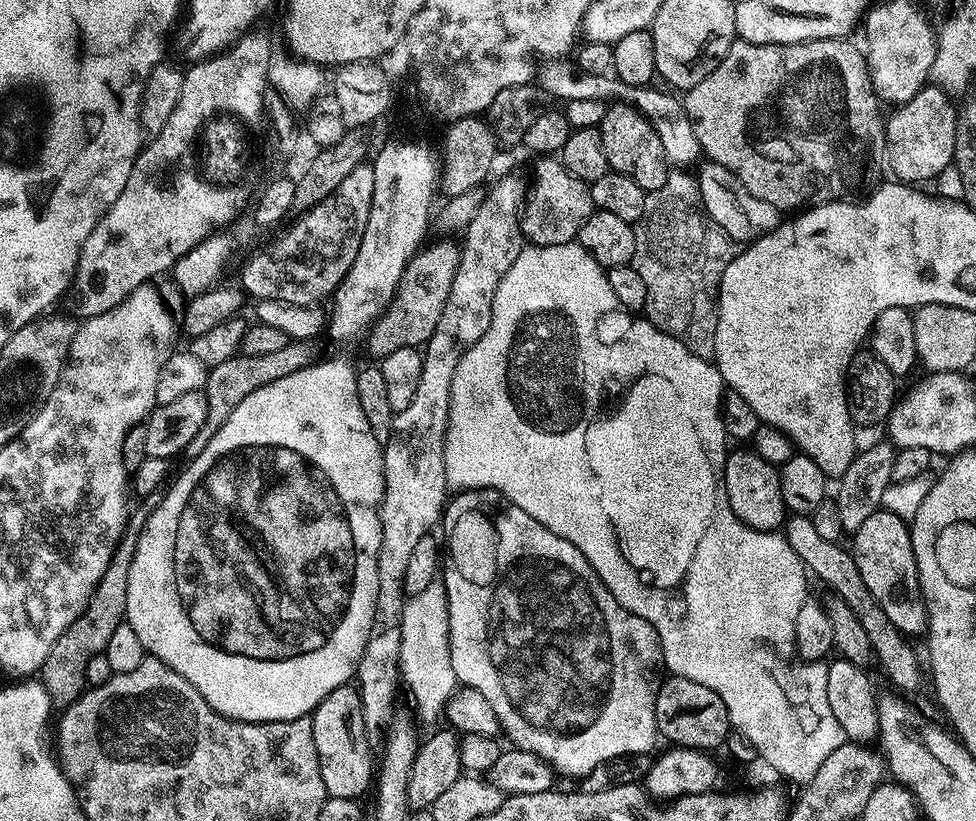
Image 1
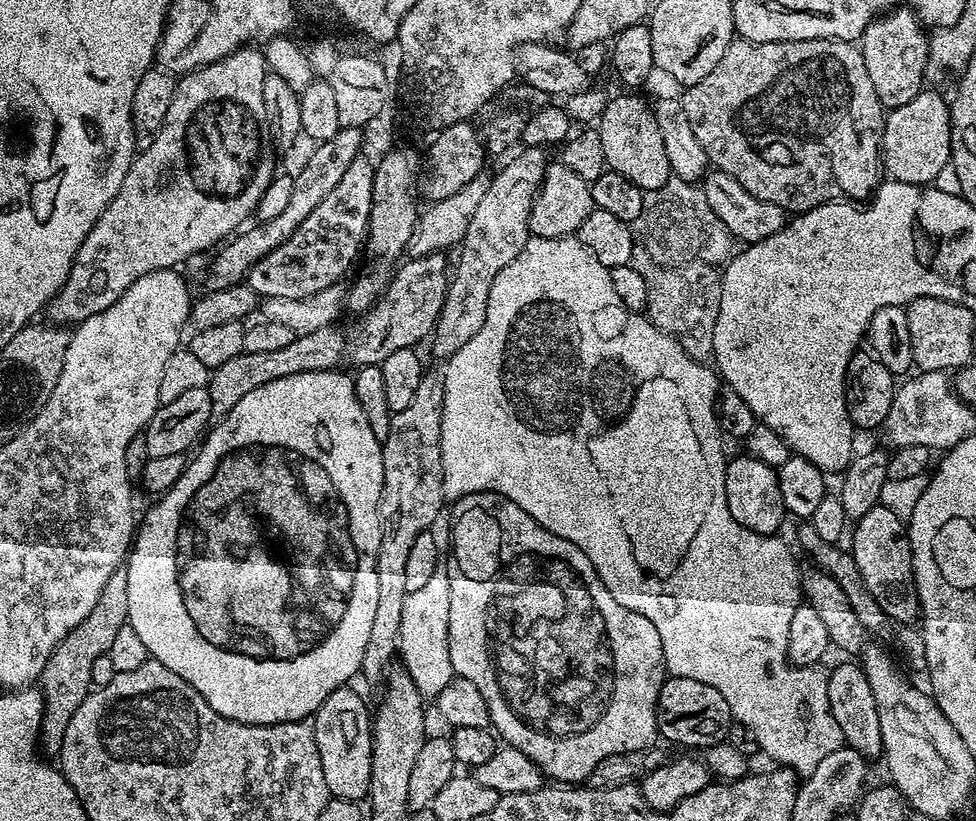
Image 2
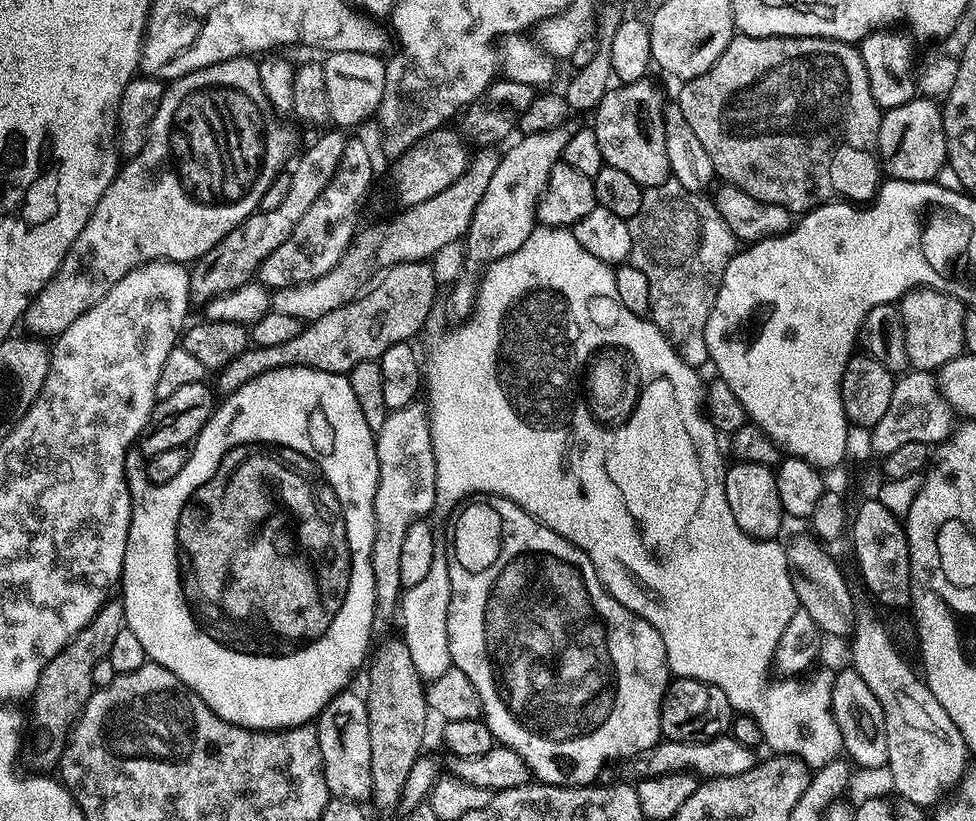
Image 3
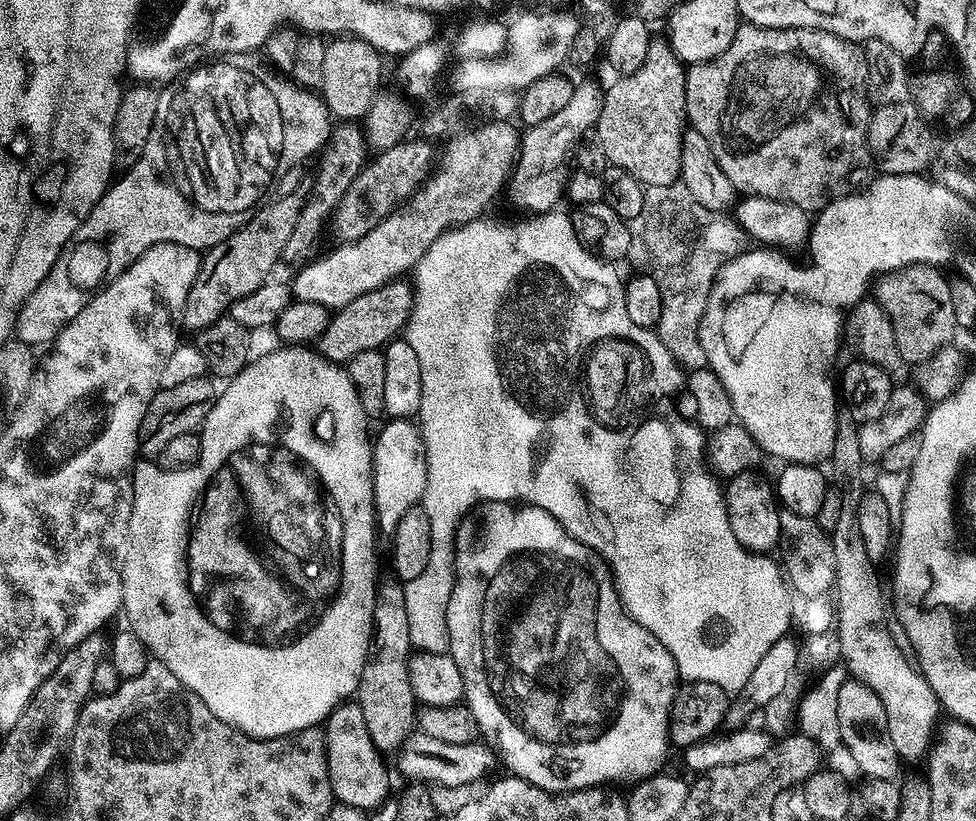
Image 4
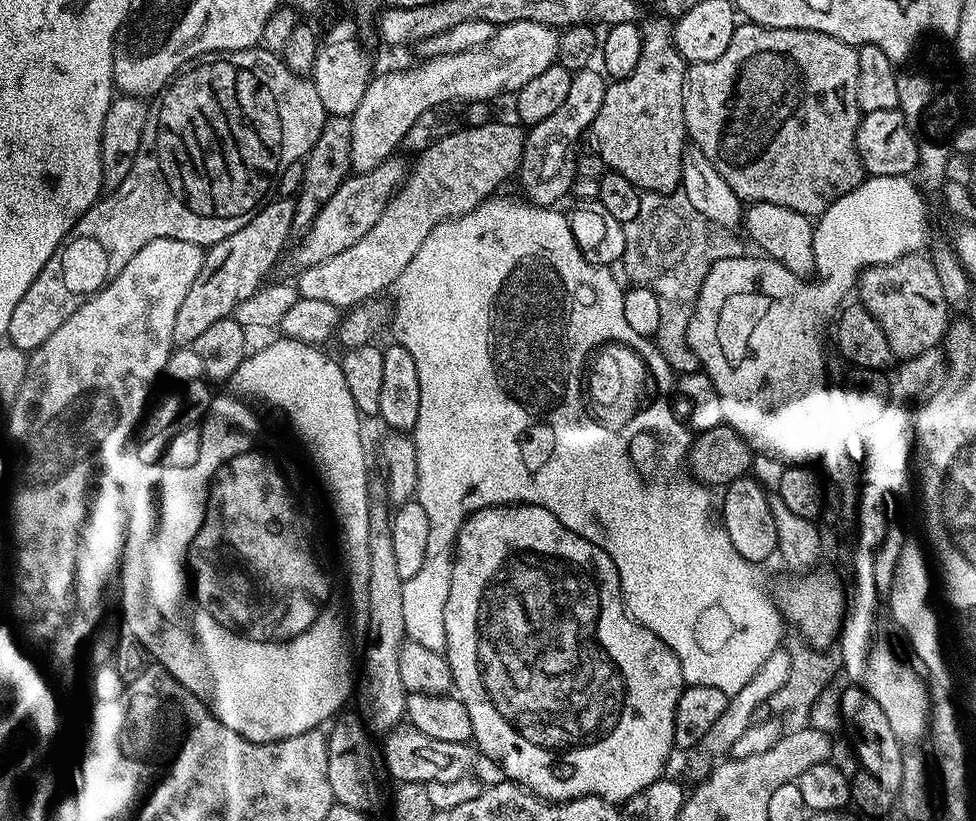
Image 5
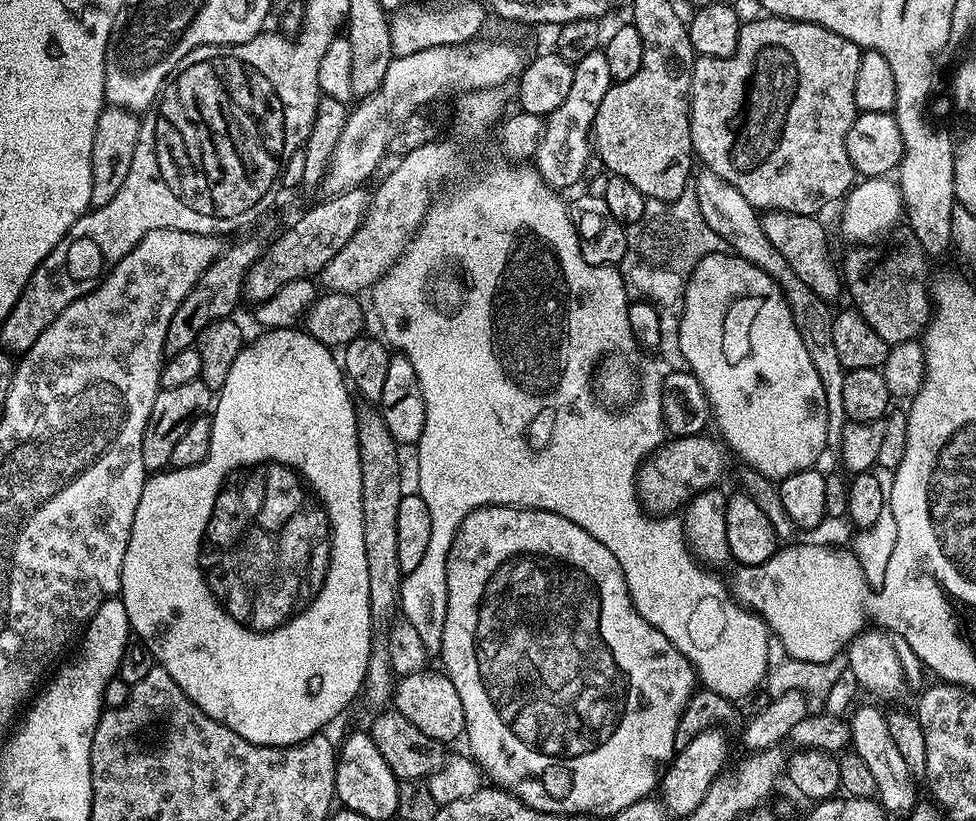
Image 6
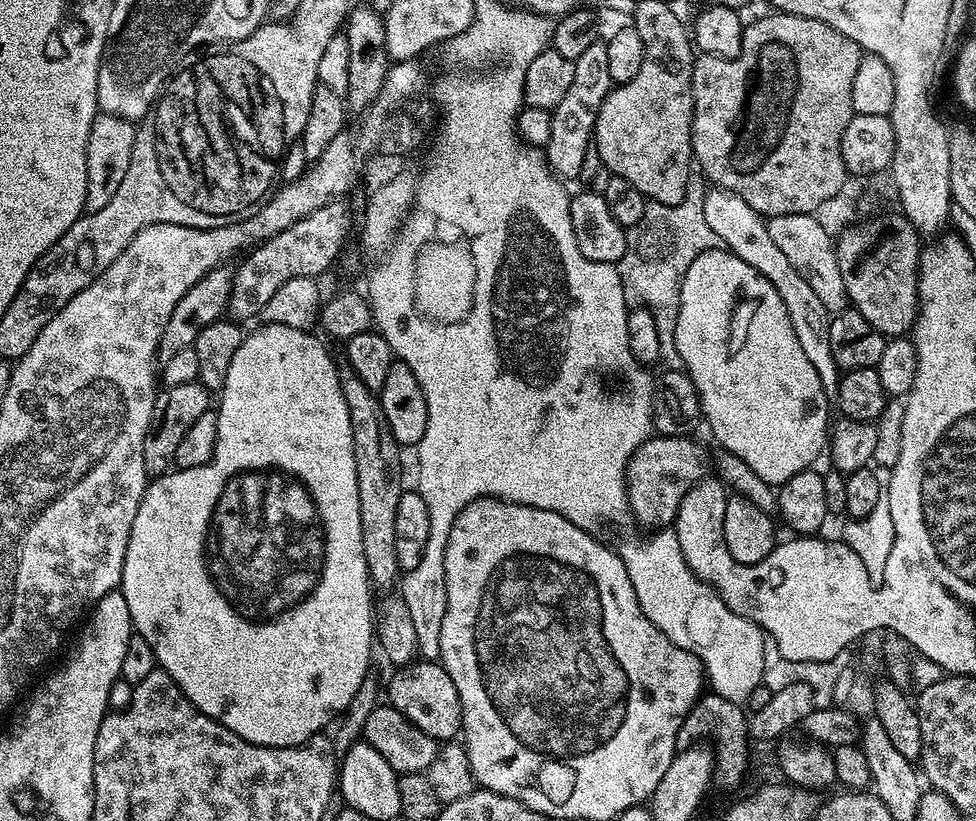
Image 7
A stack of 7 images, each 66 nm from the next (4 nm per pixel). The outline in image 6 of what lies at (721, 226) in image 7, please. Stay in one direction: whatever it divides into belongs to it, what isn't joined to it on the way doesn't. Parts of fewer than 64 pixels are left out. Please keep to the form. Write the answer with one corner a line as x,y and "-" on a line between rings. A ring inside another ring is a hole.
701,167
691,177
690,192
696,197
698,210
702,210
702,218
706,218
706,226
710,226
710,230
714,230
714,234
723,238
725,245
735,255
749,260
751,264
773,276
783,289
794,322
798,326
798,334
802,334
802,346
806,346
806,354
810,354
810,362
814,362
814,370
818,370
818,379
822,381
826,394
828,448
839,449
846,423
842,406
842,382
846,370
842,366
841,360
838,359
838,353
834,347
834,326
832,325
834,312
833,309
828,309
831,308
829,301
814,294
814,290
810,290
810,286
806,286
806,282
802,282
802,278
798,278
798,274
794,274
794,270
790,270
786,258
782,258
782,254
778,254
778,250
774,250
774,246
770,246
770,240
766,238
760,226
761,213
753,208
750,202
746,202
746,198
742,198
742,194
738,194
738,190
734,190
734,186
730,186
730,182
718,178
718,174
714,174
709,168

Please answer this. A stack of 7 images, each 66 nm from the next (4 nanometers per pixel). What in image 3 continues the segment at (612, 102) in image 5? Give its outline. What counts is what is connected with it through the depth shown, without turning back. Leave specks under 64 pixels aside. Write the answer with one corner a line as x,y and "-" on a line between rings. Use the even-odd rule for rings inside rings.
651,79
636,80
633,84
620,84
609,87
608,93
600,99
600,104
594,109
594,127
598,138
598,150
602,150
605,165
614,170
622,170
634,178
641,188
653,188
670,179
668,155
666,154
666,130
664,129
664,110
666,100
660,97
660,92
651,84

